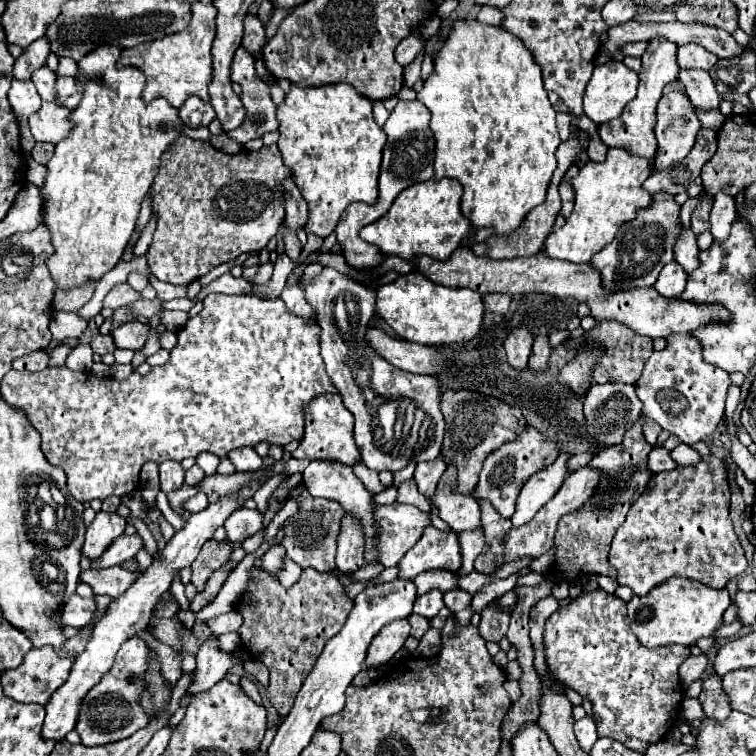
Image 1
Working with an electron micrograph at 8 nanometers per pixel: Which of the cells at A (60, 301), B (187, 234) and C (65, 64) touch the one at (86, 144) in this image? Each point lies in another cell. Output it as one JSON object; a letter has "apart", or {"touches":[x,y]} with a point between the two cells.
{"A":{"touches":[77,285]},"B":{"touches":[160,160]},"C":{"touches":[77,69]}}

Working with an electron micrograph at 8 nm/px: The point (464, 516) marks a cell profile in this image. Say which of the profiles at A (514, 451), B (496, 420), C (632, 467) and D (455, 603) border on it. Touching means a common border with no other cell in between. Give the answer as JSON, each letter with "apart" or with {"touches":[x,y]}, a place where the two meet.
{"A":{"touches":[474,498]},"B":{"touches":[455,481]},"C":"apart","D":"apart"}

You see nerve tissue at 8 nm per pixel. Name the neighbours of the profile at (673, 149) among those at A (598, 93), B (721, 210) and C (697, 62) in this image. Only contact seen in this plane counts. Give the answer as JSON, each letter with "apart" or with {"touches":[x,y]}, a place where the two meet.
{"A":"apart","B":"apart","C":"apart"}

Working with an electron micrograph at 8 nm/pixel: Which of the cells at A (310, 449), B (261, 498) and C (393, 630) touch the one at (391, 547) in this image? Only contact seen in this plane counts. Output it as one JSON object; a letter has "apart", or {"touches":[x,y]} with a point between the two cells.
{"A":"apart","B":"apart","C":"apart"}

